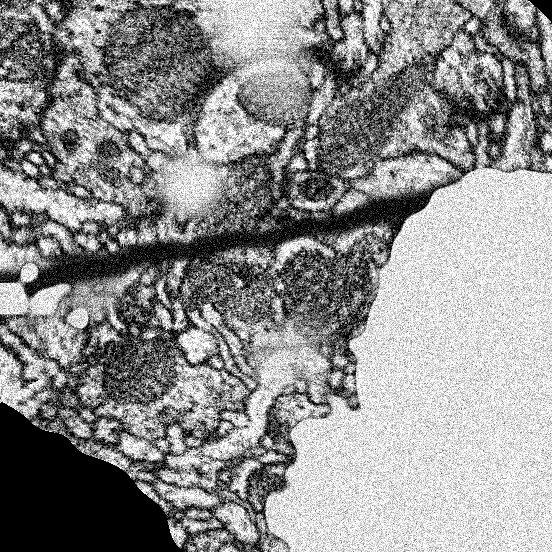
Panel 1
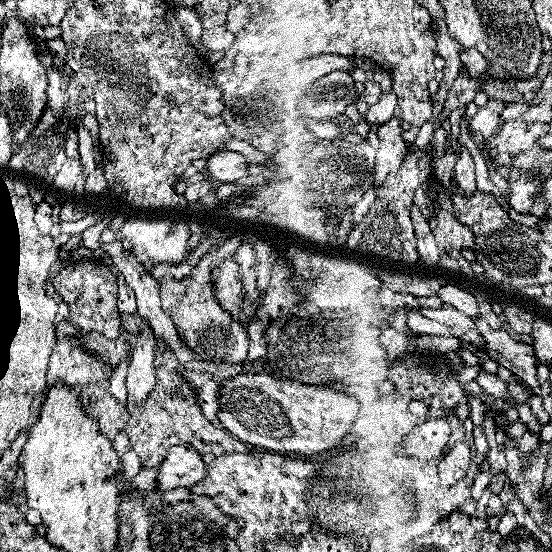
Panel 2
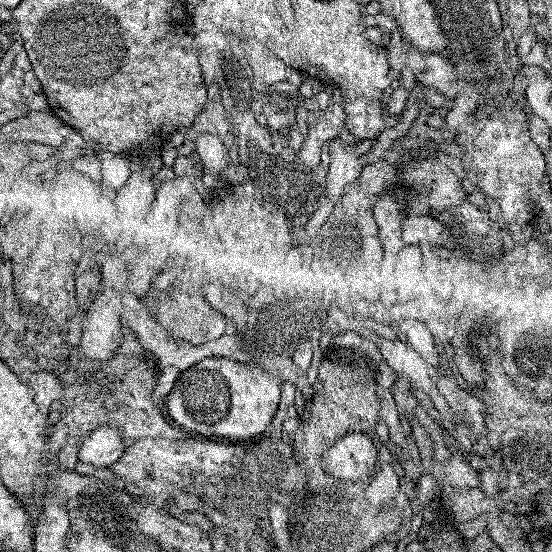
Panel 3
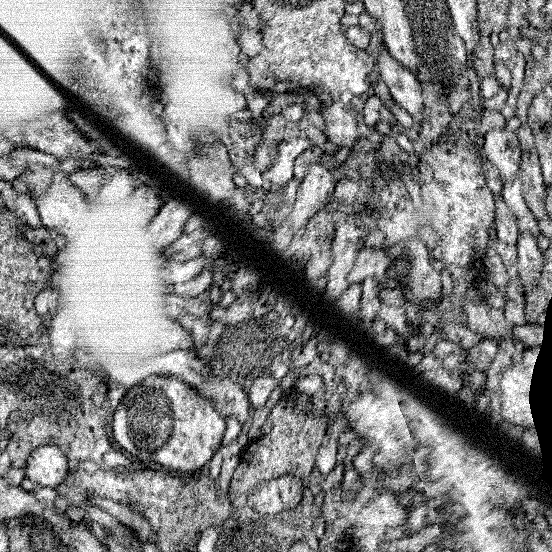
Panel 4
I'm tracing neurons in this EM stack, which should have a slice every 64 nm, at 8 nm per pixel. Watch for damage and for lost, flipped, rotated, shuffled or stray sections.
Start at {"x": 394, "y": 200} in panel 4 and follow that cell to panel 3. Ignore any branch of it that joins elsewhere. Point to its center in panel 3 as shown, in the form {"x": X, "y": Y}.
{"x": 426, "y": 185}

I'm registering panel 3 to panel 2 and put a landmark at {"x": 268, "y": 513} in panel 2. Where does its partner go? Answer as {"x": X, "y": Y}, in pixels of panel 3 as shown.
{"x": 172, "y": 494}

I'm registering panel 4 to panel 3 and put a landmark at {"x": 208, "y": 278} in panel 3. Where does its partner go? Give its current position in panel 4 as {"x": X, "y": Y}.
{"x": 172, "y": 288}

